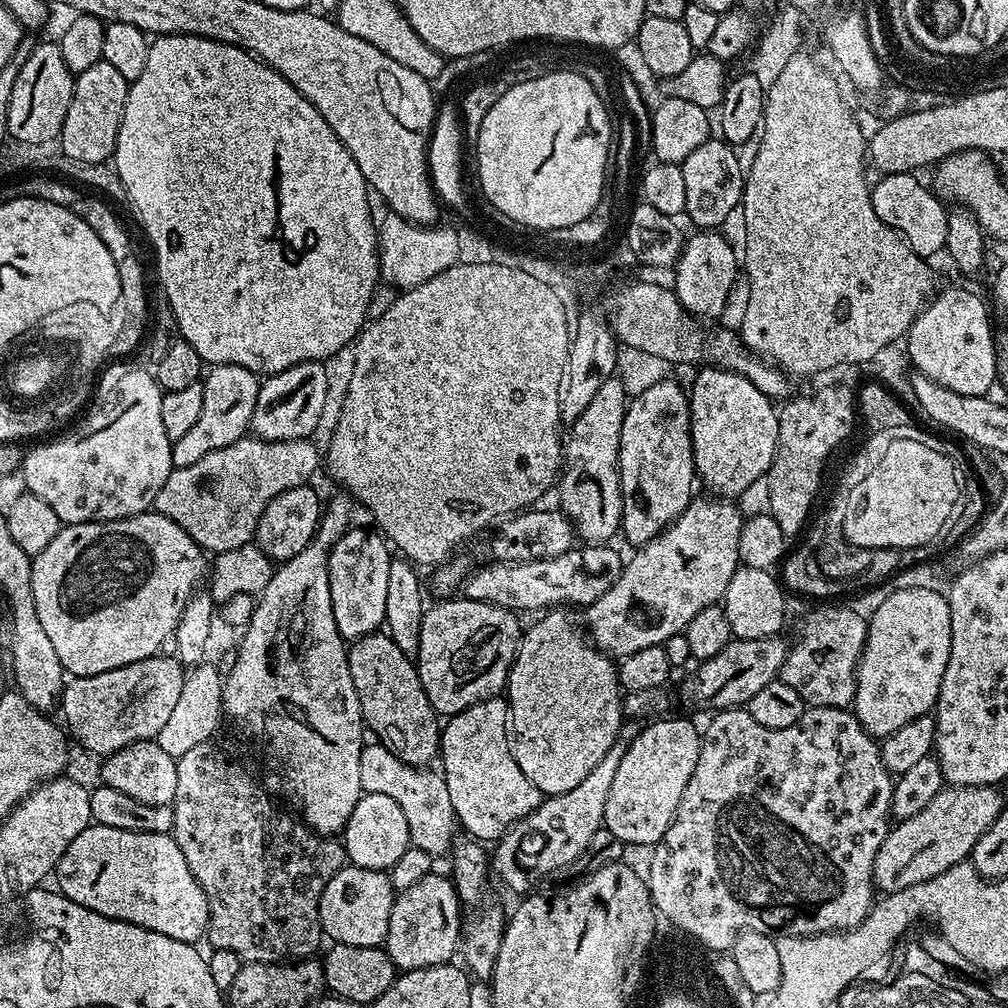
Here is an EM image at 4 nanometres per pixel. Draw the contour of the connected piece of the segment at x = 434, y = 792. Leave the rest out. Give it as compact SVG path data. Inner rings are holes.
M378 742L367 743L359 756L359 784L363 793L393 798L407 820L409 843L433 858L447 855L455 841L458 821L450 803L450 790L443 775L434 769L418 769L403 763Z

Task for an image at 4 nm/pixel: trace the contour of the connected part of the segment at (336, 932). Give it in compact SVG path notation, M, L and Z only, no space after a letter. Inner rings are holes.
M345 866L326 882L320 899L320 927L329 941L363 948L381 947L390 926L390 910L394 899L392 877L387 871Z

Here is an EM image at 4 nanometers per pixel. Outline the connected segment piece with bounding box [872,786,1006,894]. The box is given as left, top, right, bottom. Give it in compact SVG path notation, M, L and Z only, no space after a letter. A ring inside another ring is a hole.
M945 786L941 792L934 794L934 802L929 802L920 813L914 814L914 818L889 827L888 837L882 842L872 867L873 885L884 894L906 890L906 886L918 886L918 882L934 878L950 870L950 866L965 863L971 857L978 838L982 838L982 834L986 834L986 830L990 830L1001 812L1005 811L1006 804L996 792L999 791L992 786Z

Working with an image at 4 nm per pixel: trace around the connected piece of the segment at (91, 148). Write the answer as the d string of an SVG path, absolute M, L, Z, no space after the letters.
M99 60L90 70L82 70L72 85L70 110L66 110L66 122L58 137L59 151L74 158L74 162L103 164L113 159L118 130L124 117L124 107L130 82L110 66L110 62Z

